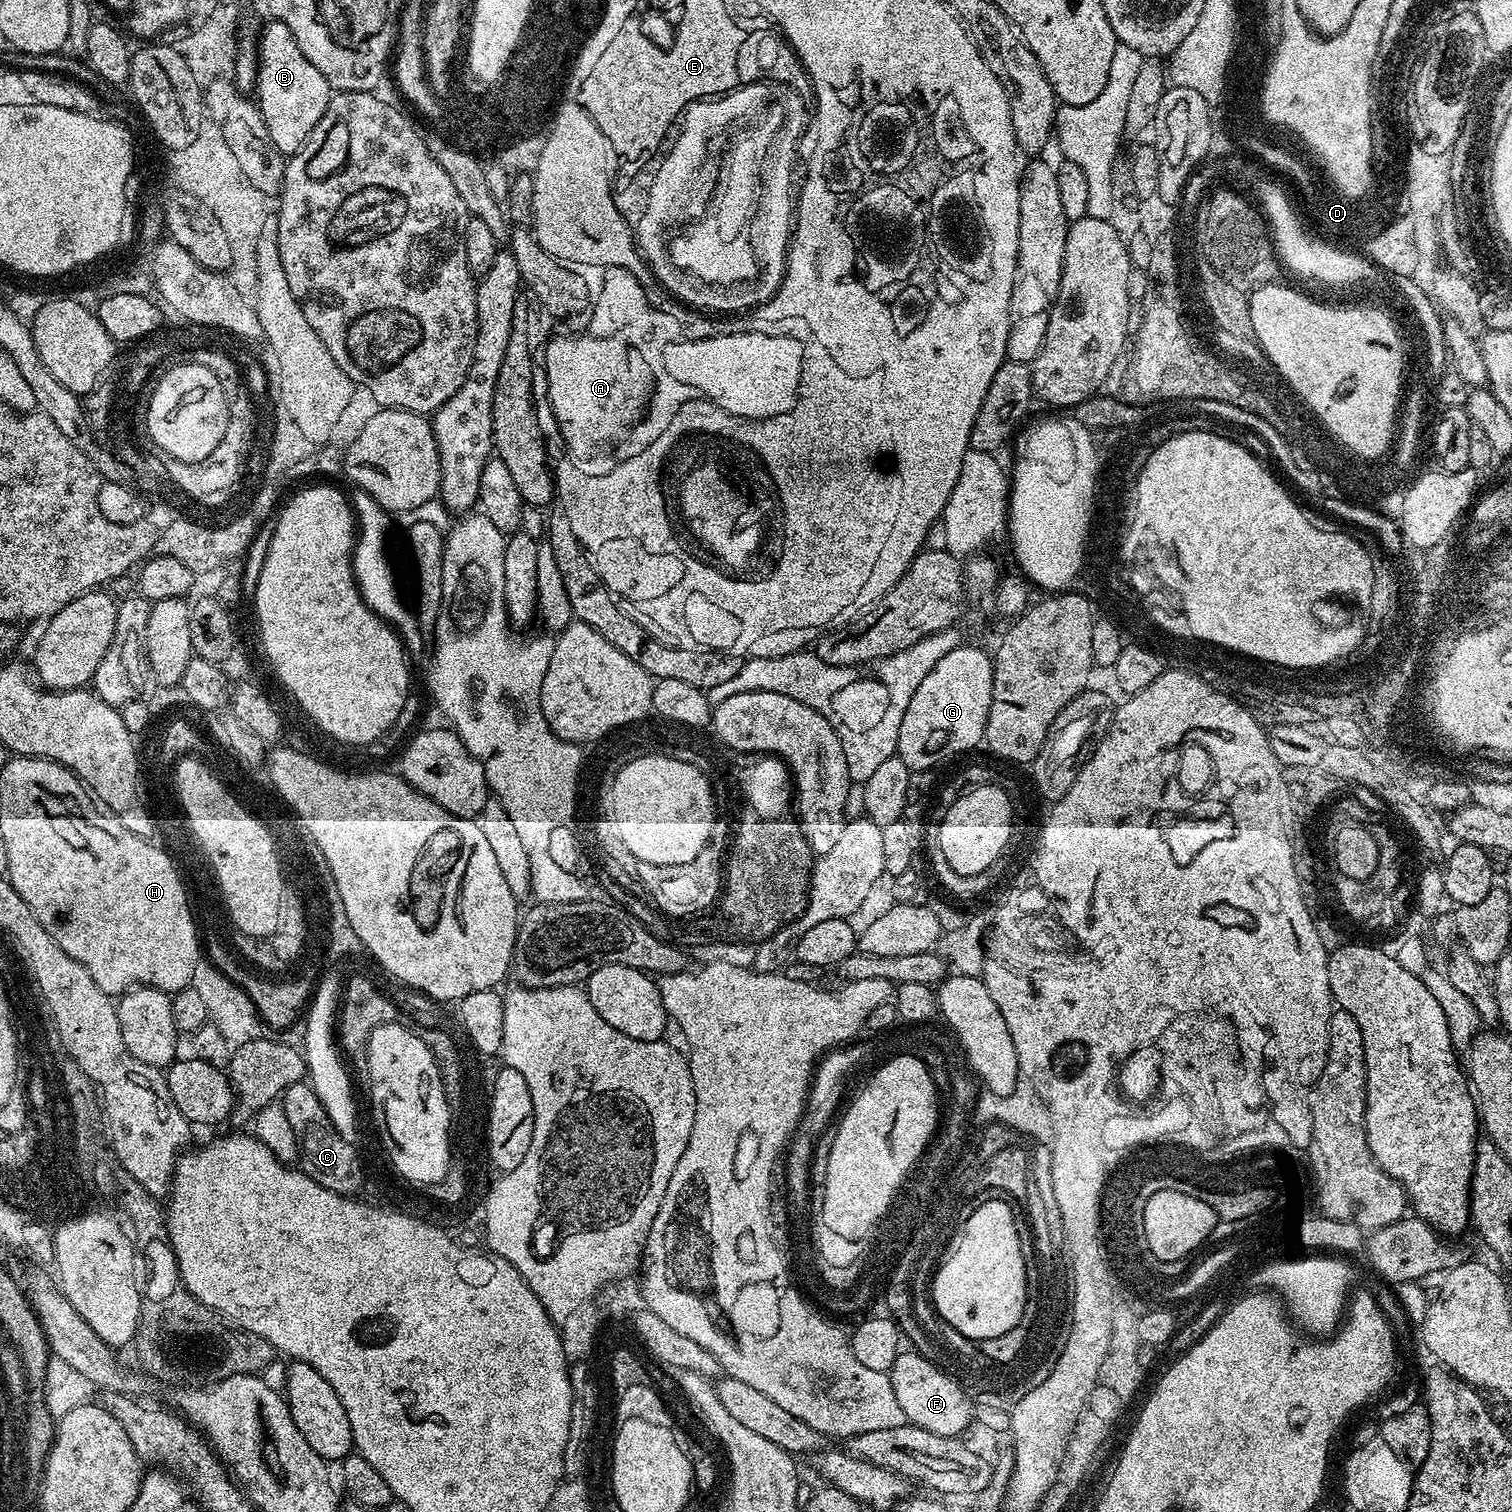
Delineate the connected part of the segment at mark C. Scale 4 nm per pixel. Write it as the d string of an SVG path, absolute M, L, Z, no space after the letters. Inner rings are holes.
M307 1079L294 1083L285 1089L282 1095L282 1103L286 1110L286 1119L294 1130L296 1139L296 1154L298 1167L318 1186L326 1186L326 1190L334 1190L340 1196L352 1196L359 1190L364 1182L364 1168L360 1165L361 1153L356 1144L346 1142L334 1122L330 1120L318 1094L315 1093Z

